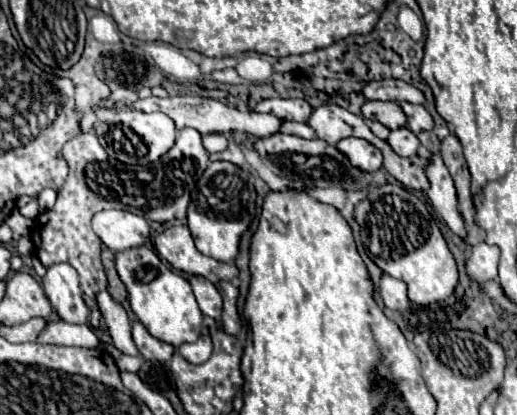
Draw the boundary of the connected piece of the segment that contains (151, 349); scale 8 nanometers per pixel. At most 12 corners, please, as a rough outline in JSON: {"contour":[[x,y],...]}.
{"contour":[[139,321],[133,341],[147,361],[165,363],[173,345],[155,339]]}

